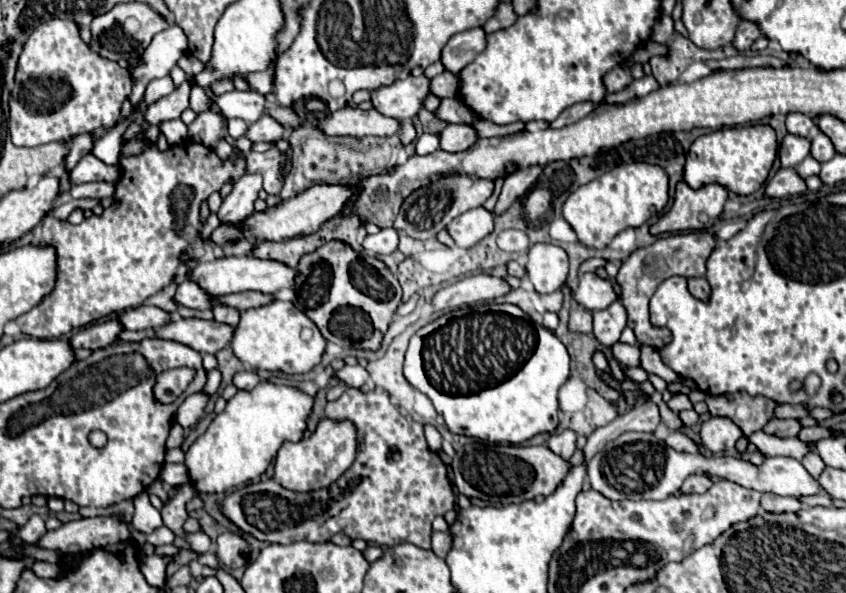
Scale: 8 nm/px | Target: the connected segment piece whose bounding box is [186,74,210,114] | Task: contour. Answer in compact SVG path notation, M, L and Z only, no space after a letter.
M188 74L186 76L186 80L190 82L190 108L196 112L196 114L200 114L200 112L204 112L206 108L208 108L208 104L210 104L210 98L204 94L204 90L196 84L196 80L194 80L194 76L192 74Z

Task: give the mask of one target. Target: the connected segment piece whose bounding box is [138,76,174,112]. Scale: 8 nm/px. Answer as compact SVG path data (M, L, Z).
M162 76L162 78L152 80L152 82L148 84L148 88L146 88L142 106L138 106L138 108L144 112L144 104L152 104L152 100L158 100L160 96L168 96L172 90L174 90L174 82L172 82L170 76Z

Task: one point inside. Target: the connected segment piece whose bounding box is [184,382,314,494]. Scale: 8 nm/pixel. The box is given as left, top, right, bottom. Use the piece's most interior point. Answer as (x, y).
(243, 439)

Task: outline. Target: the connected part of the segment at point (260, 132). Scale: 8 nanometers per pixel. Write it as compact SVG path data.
M262 116L260 120L248 126L244 136L250 142L276 142L284 136L284 128L280 128L280 124L276 124L276 120L272 120L270 116Z

